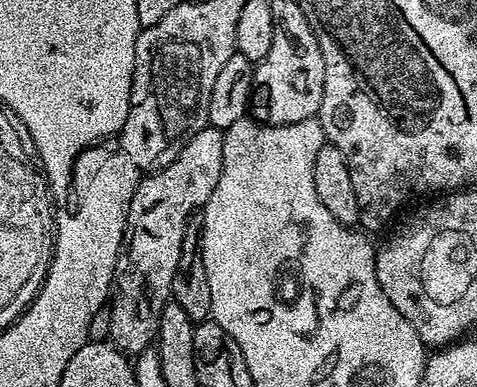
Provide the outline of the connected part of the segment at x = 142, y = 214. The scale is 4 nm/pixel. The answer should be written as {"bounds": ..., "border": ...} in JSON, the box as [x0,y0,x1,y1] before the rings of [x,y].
{"bounds":[108,126,224,354],"border":[[[211,126],[198,130],[180,147],[178,158],[158,172],[147,173],[137,184],[128,211],[128,227],[120,257],[116,260],[114,287],[110,292],[110,334],[108,340],[125,354],[153,347],[160,315],[170,303],[178,254],[186,222],[208,203],[222,174],[224,133]]]}

